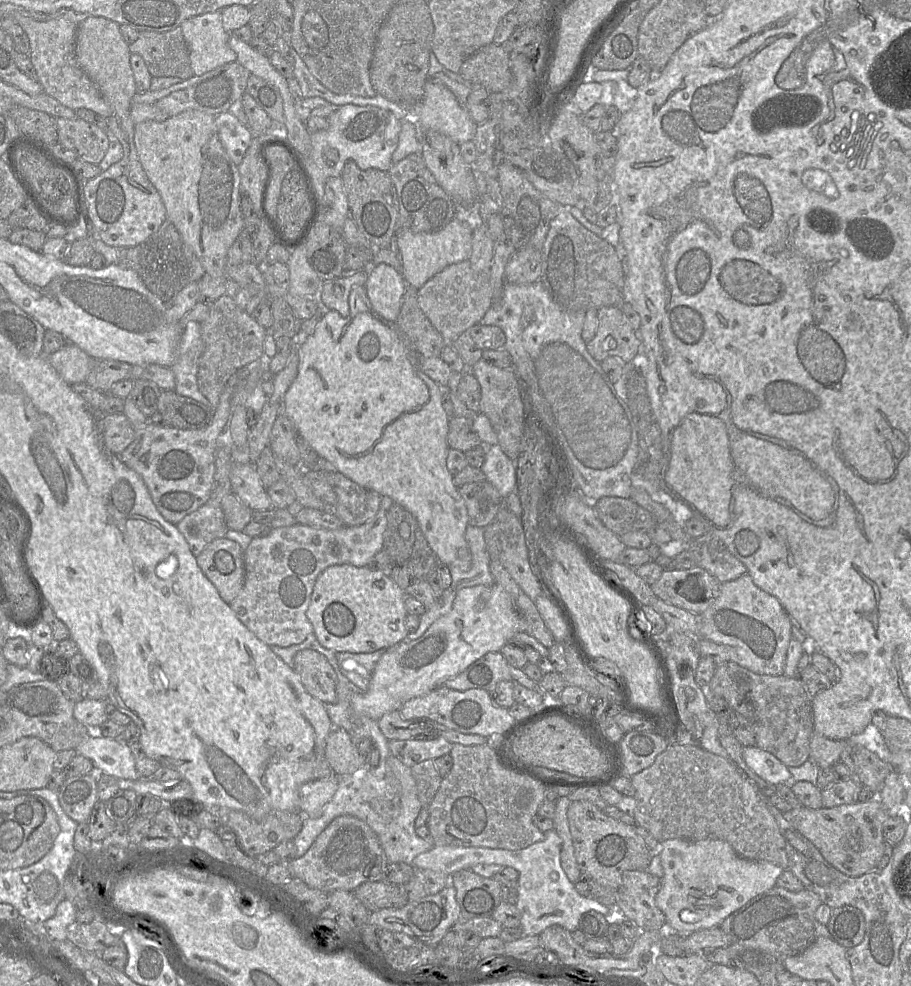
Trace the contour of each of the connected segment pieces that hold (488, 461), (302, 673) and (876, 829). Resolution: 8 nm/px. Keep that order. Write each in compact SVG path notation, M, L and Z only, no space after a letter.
M499 444L487 446L485 459L481 466L486 480L491 483L502 498L517 489L516 460L509 458Z
M312 649L300 650L293 668L311 696L323 703L336 703L337 675L324 655Z
M877 798L831 808L801 806L783 813L798 831L809 839L822 856L847 876L856 877L877 869L885 849L883 825L890 813Z

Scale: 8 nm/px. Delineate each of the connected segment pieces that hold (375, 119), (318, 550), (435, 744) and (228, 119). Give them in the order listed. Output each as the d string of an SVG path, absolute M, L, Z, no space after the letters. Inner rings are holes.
M344 105L337 107L328 117L329 126L325 130L310 133L311 151L301 161L309 172L319 199L324 196L326 181L330 177L340 177L347 160L354 161L361 170L378 169L388 172L392 166L392 154L398 145L402 121L393 113L375 106ZM334 149L338 153L338 161L329 164L325 153Z
M380 509L378 513L369 520L368 522L353 527L343 527L338 530L326 530L317 529L309 526L295 524L290 527L281 527L272 529L269 535L265 537L252 538L249 546L244 551L244 562L245 562L245 581L241 592L238 596L230 603L231 609L234 611L238 619L262 642L269 646L276 645L280 647L288 647L294 644L302 643L309 634L314 633L313 625L309 621L306 615L306 611L311 601L311 595L313 588L319 574L327 567L332 565L350 564L356 567L364 567L370 562L370 560L383 548L384 533L387 528L387 515L386 512Z
M443 737L388 741L393 756L408 767L449 754L452 745Z
M229 112L215 116L215 124L225 151L233 163L238 166L250 147L253 136L256 134L253 134L247 125L242 125Z

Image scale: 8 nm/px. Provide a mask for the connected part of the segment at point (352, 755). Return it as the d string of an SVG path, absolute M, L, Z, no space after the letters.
M336 727L326 739L325 759L337 776L354 774L365 764L349 733Z

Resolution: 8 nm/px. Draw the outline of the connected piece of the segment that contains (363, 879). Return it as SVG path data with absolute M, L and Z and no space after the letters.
M350 815L333 819L303 856L282 862L286 862L291 877L299 878L307 886L325 893L335 890L354 892L363 883L384 880L389 864L376 833L364 821Z

